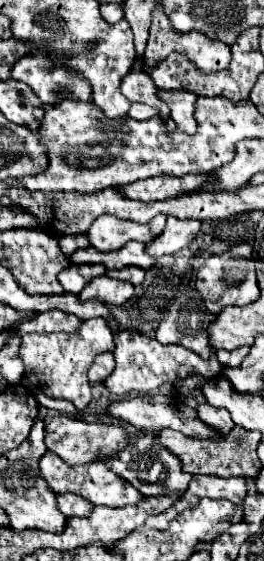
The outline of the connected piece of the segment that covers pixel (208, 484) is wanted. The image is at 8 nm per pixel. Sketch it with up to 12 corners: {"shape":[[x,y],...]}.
{"shape":[[192,477],[180,501],[192,507],[202,497],[242,505],[244,477]]}

